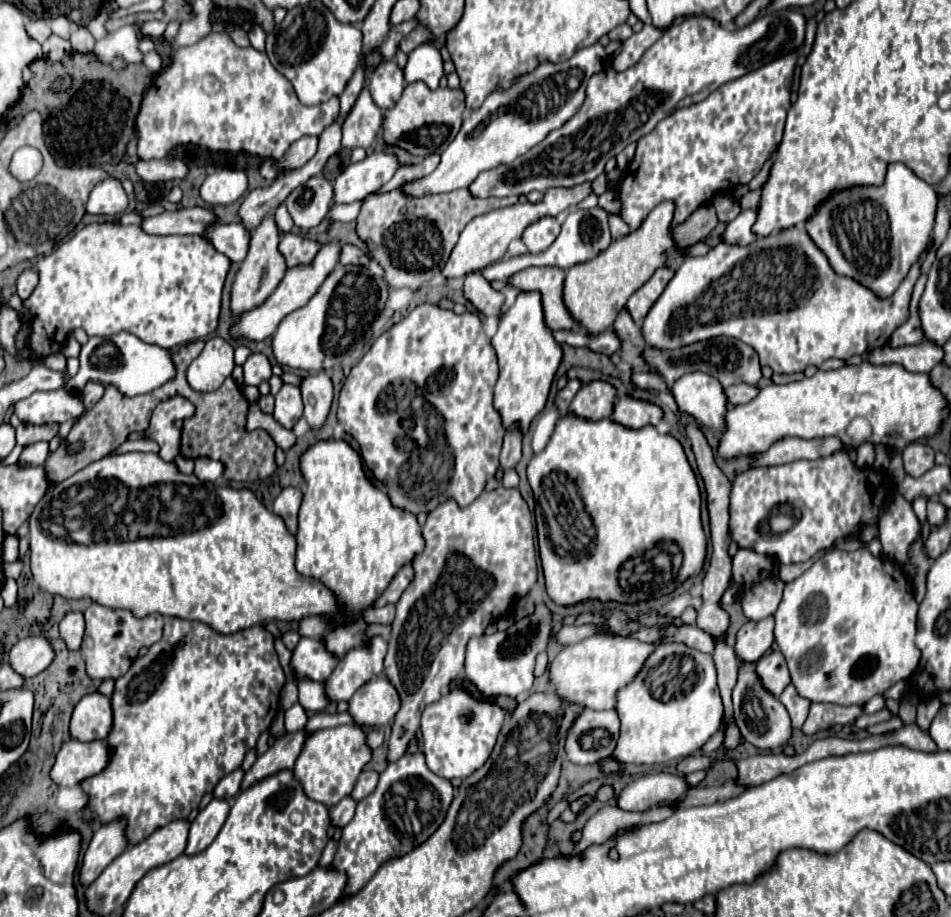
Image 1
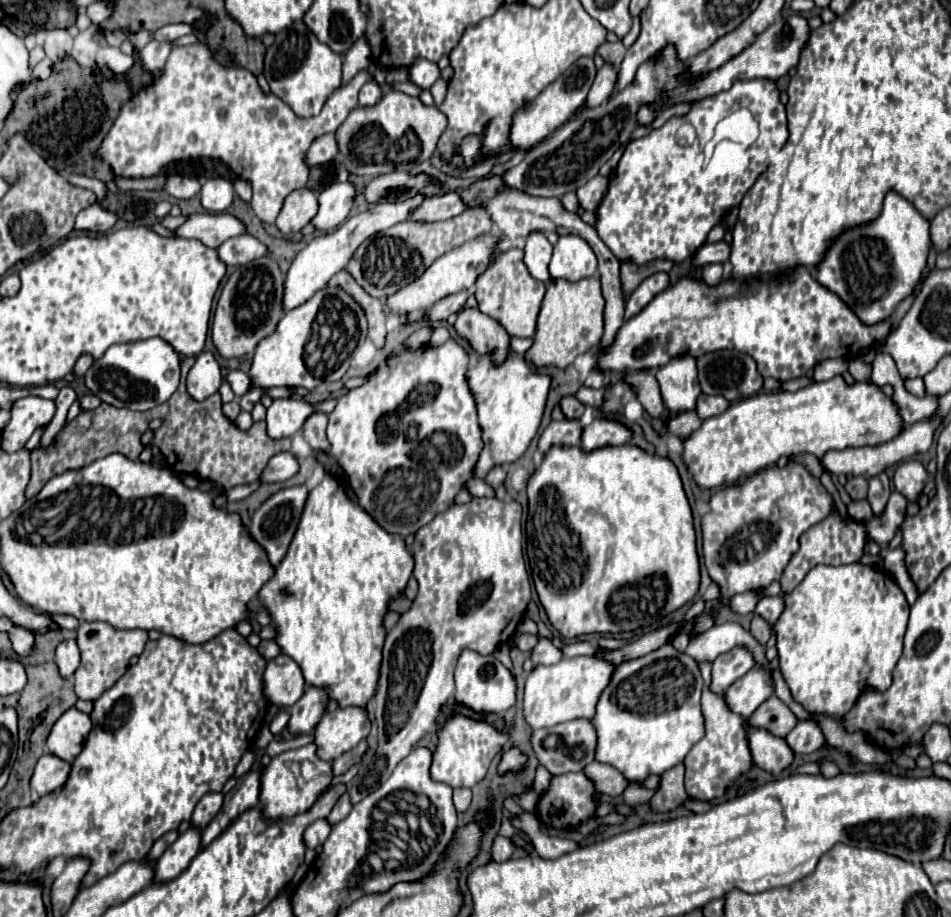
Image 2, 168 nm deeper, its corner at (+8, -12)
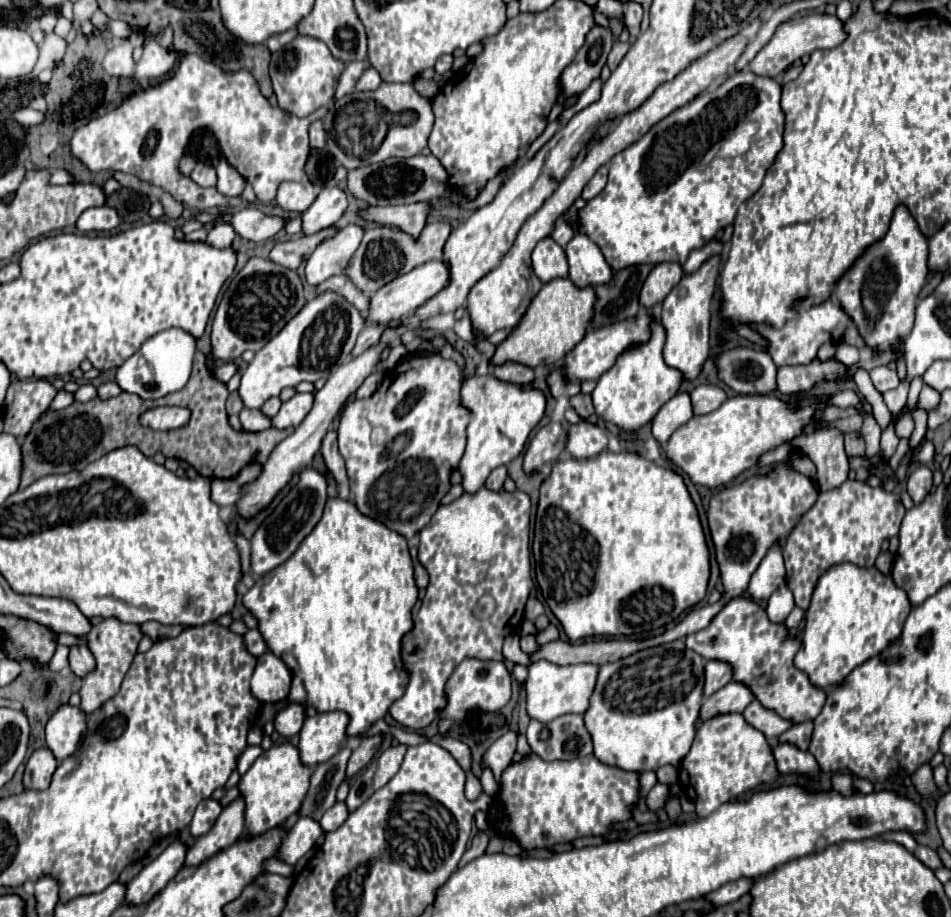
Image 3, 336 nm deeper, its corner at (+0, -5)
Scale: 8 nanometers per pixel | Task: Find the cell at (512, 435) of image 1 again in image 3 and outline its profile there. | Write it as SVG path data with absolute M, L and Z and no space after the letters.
M502 465L502 467L496 467L496 469L490 473L490 477L488 477L488 481L486 481L486 487L492 489L492 491L500 491L506 477L508 477L506 467L504 467L504 465Z

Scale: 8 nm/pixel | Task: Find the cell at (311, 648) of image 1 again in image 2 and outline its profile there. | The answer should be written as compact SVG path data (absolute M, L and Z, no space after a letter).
M280 654L268 660L264 670L264 696L268 698L268 702L280 708L290 708L300 700L304 688L302 670L292 658Z

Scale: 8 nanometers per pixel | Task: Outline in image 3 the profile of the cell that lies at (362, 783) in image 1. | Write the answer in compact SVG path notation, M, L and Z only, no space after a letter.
M334 803L320 819L320 825L324 827L324 831L334 831L336 827L340 827L340 823L344 823L344 819L348 817L348 807L346 803Z

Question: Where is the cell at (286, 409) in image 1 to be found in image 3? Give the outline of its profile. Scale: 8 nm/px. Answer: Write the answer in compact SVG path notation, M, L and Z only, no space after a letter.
M296 393L292 399L282 403L278 415L272 417L272 425L276 429L298 427L302 419L308 415L308 411L312 409L312 401L314 401L312 393Z

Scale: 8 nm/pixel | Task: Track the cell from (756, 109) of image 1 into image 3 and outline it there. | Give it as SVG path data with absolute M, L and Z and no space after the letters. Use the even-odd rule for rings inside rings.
M742 71L730 75L718 87L700 93L690 103L664 117L644 137L612 157L608 185L598 197L590 199L586 207L578 211L580 231L598 243L614 271L640 263L658 265L664 261L676 261L684 265L690 251L700 249L704 243L712 241L718 229L724 229L734 221L738 207L760 189L766 171L772 167L780 149L784 147L786 119L780 107L780 97L782 85L776 79L760 77L752 71ZM746 119L756 119L760 129L752 139L750 151L742 157L742 167L732 167L728 163L726 167L714 167L720 139L728 129Z

